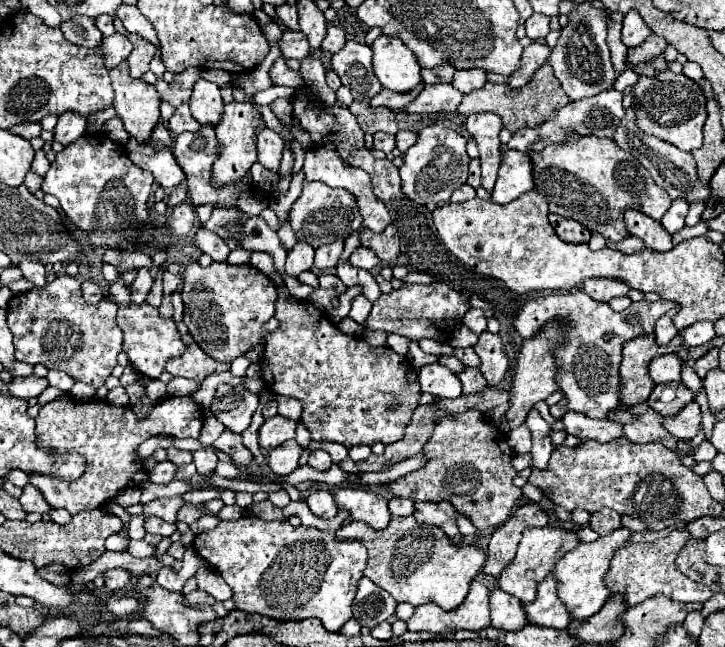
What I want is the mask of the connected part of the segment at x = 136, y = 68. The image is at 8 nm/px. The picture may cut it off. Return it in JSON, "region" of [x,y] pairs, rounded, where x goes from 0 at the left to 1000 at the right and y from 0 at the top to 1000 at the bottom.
{"region":[[[160,28],[157,31],[157,37],[160,37],[160,49],[168,49],[171,46],[171,53],[177,56],[177,62],[182,65],[182,71],[185,71],[185,77],[182,77],[182,83],[177,87],[177,102],[179,102],[179,117],[182,121],[193,121],[199,111],[204,111],[204,99],[207,99],[207,93],[212,90],[212,68],[207,68],[204,62],[196,62],[193,56],[185,56],[185,53],[179,53],[179,49],[174,49],[174,43],[171,43],[171,37]]]}

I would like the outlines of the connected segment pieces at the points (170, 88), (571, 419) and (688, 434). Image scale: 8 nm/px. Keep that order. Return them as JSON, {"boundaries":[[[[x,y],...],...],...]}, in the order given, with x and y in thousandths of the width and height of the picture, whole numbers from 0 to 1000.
{"boundaries":[[[[257,105],[257,111],[240,117],[240,124],[234,130],[226,124],[218,124],[212,133],[226,158],[232,158],[234,164],[248,164],[248,161],[259,158],[262,145],[265,145],[265,133],[273,121],[276,121],[276,105]]],[[[781,637],[775,643],[783,671],[792,671],[803,680],[825,680],[839,683],[847,677],[858,677],[858,658],[847,655],[844,649],[819,649],[814,643],[803,643],[800,637]]],[[[954,618],[935,643],[913,643],[913,655],[930,677],[957,677],[968,655],[966,628]]]]}

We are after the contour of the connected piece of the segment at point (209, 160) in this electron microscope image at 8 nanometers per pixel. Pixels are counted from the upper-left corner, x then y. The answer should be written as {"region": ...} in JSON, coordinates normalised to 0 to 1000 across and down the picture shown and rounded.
{"region":[[[279,192],[273,204],[251,204],[243,210],[240,219],[240,241],[248,253],[248,260],[257,269],[257,291],[259,291],[259,303],[265,309],[268,318],[276,315],[292,315],[292,318],[303,318],[303,321],[323,321],[326,309],[331,300],[350,294],[350,281],[345,266],[339,269],[339,278],[334,278],[334,284],[328,284],[328,291],[295,291],[295,284],[290,284],[290,266],[295,257],[295,247],[301,241],[301,213],[295,204],[295,195],[290,192]]]}

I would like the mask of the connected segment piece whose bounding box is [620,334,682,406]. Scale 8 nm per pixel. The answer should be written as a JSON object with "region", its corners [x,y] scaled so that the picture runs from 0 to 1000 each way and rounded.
{"region":[[[902,516],[899,519],[880,519],[866,526],[858,535],[858,560],[855,560],[855,621],[863,628],[874,628],[883,621],[891,621],[902,590],[894,581],[894,563],[902,550],[932,544],[941,535],[941,526],[930,519],[921,535],[905,538]]]}

